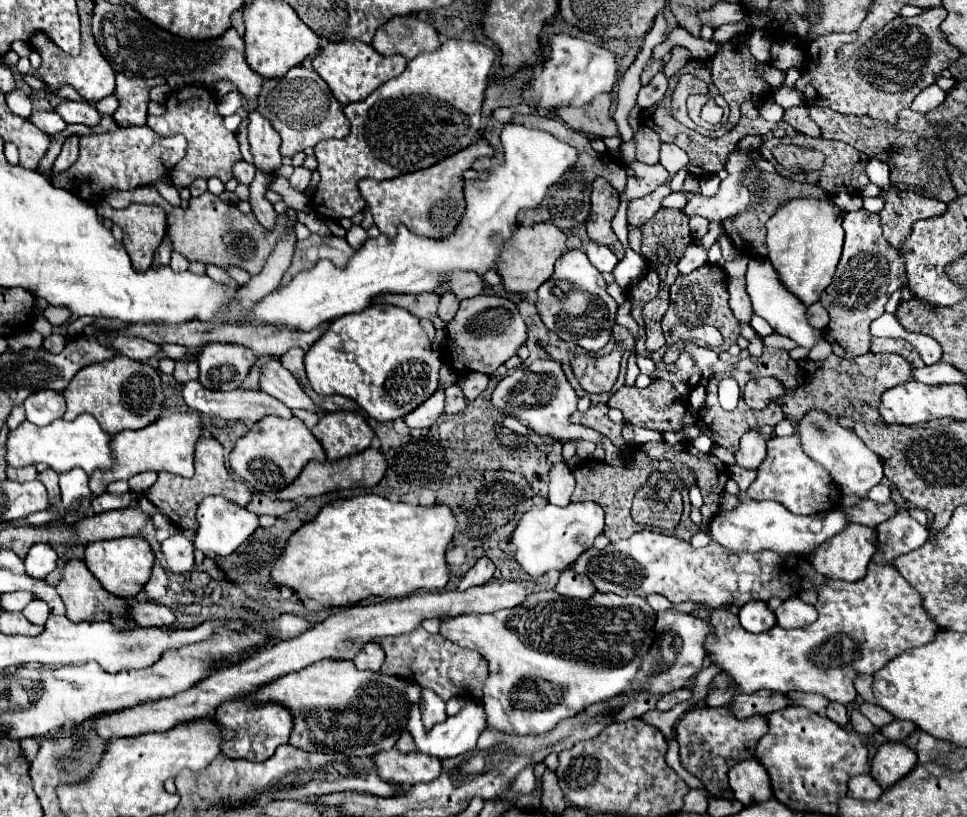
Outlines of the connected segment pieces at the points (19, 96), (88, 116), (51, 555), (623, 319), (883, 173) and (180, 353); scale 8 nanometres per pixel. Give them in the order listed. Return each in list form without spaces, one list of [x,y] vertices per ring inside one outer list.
[[[13,90],[11,94],[7,94],[7,106],[13,114],[21,116],[21,118],[29,118],[31,116],[31,100],[27,94],[23,94],[21,90]]]
[[[63,100],[59,106],[53,108],[67,124],[85,124],[85,126],[97,126],[101,120],[101,114],[87,102],[75,102],[75,100]]]
[[[44,543],[34,544],[25,558],[25,568],[33,578],[45,578],[55,570],[55,564],[57,564],[55,550]]]
[[[627,298],[623,304],[619,304],[619,310],[617,310],[617,324],[629,328],[629,332],[631,332],[633,336],[637,336],[637,330],[639,330],[639,328],[637,328],[637,324],[635,324],[635,320],[631,318],[629,310],[631,310],[631,298]]]
[[[877,158],[869,160],[867,162],[867,176],[873,184],[881,186],[883,190],[889,188],[889,166],[885,162],[877,162]]]
[[[161,344],[159,348],[161,348],[161,354],[165,354],[167,358],[173,358],[173,360],[181,360],[189,352],[189,348],[177,346],[177,344]]]

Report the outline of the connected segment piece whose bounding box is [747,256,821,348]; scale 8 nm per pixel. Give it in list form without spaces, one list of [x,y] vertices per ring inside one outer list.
[[[751,256],[749,258],[749,264],[747,264],[747,294],[751,298],[753,312],[757,316],[765,318],[777,334],[783,334],[783,336],[795,340],[803,348],[813,348],[817,344],[817,340],[821,338],[821,332],[813,330],[813,326],[809,326],[807,318],[805,318],[805,304],[801,304],[799,298],[795,294],[791,294],[781,284],[771,262],[763,256]]]

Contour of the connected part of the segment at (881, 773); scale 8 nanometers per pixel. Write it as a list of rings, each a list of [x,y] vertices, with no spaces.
[[[885,742],[877,748],[871,762],[873,780],[885,790],[907,776],[917,764],[917,756],[903,742]]]

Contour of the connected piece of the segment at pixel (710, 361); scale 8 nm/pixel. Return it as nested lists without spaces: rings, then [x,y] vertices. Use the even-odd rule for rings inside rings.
[[[691,342],[685,343],[684,349],[691,355],[701,372],[699,384],[706,385],[712,375],[711,367],[717,362],[717,354],[709,348],[699,347]]]

